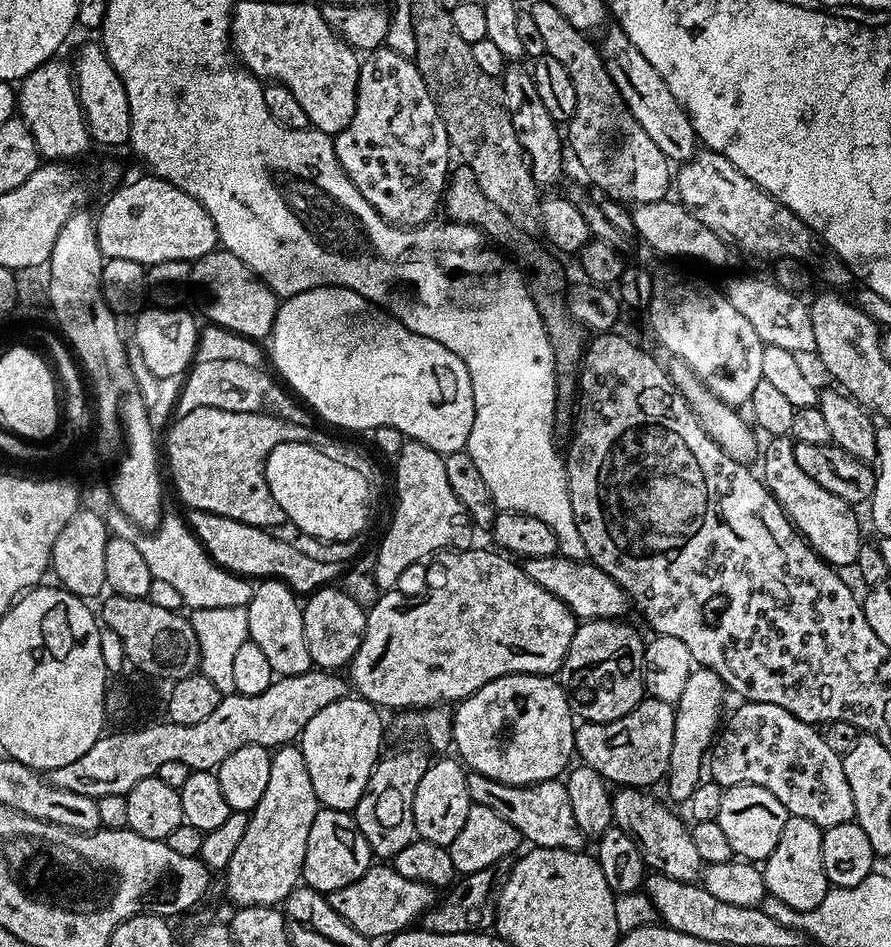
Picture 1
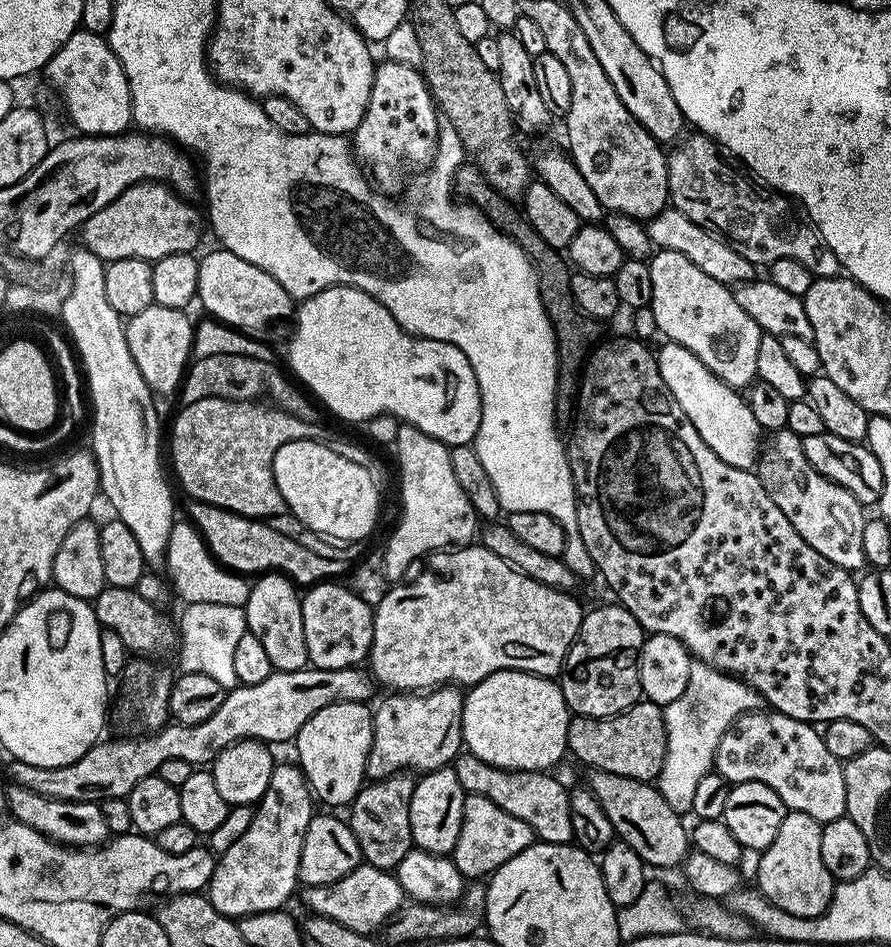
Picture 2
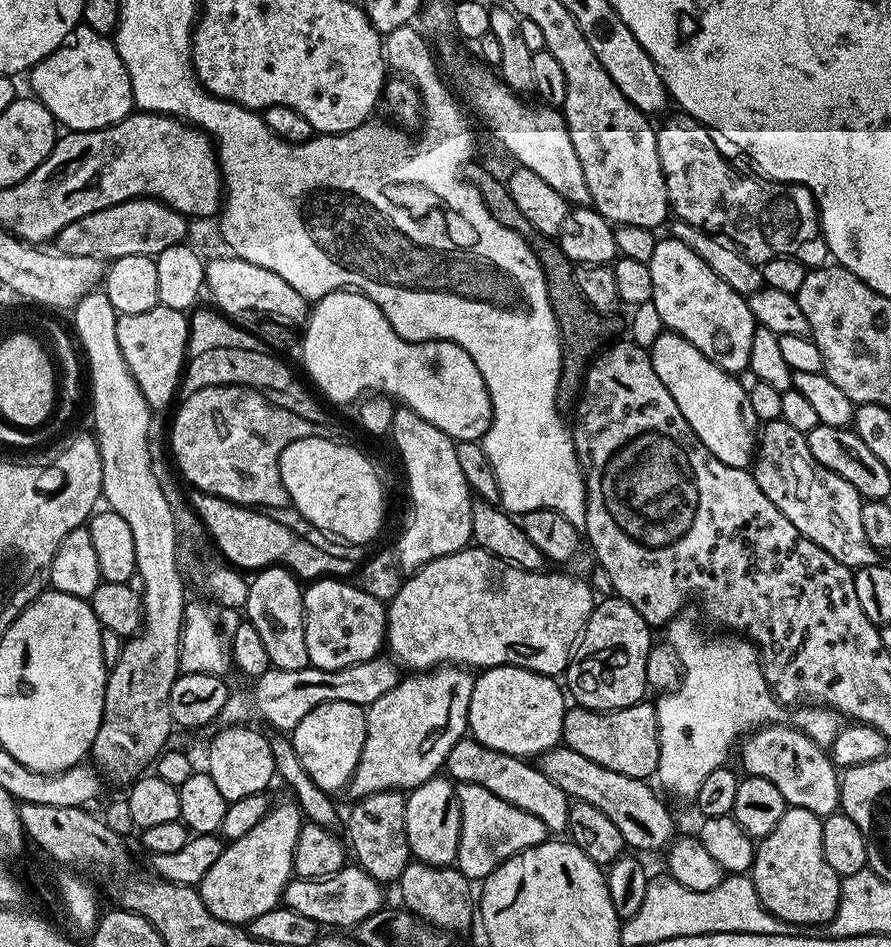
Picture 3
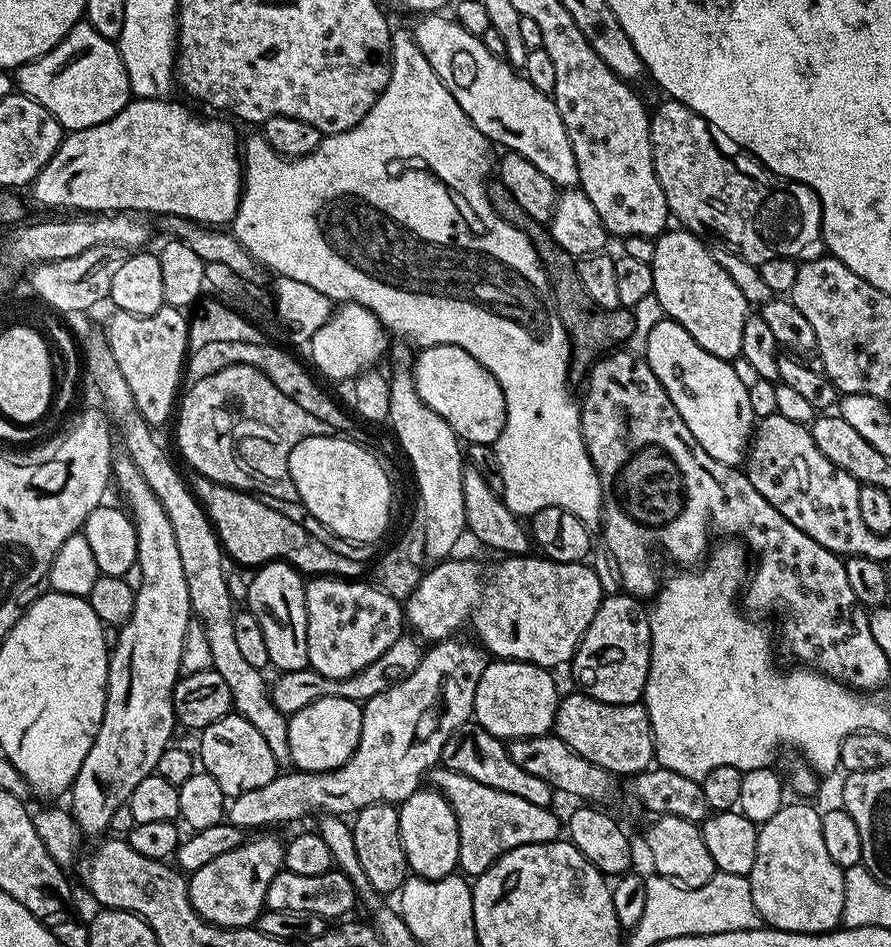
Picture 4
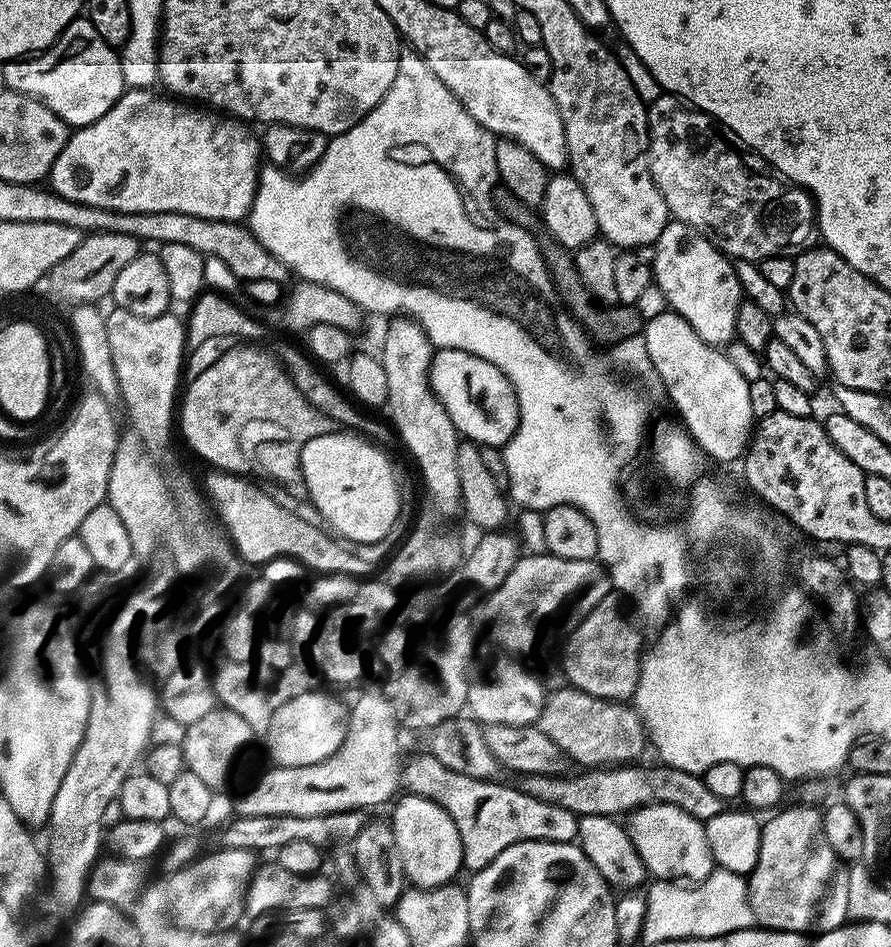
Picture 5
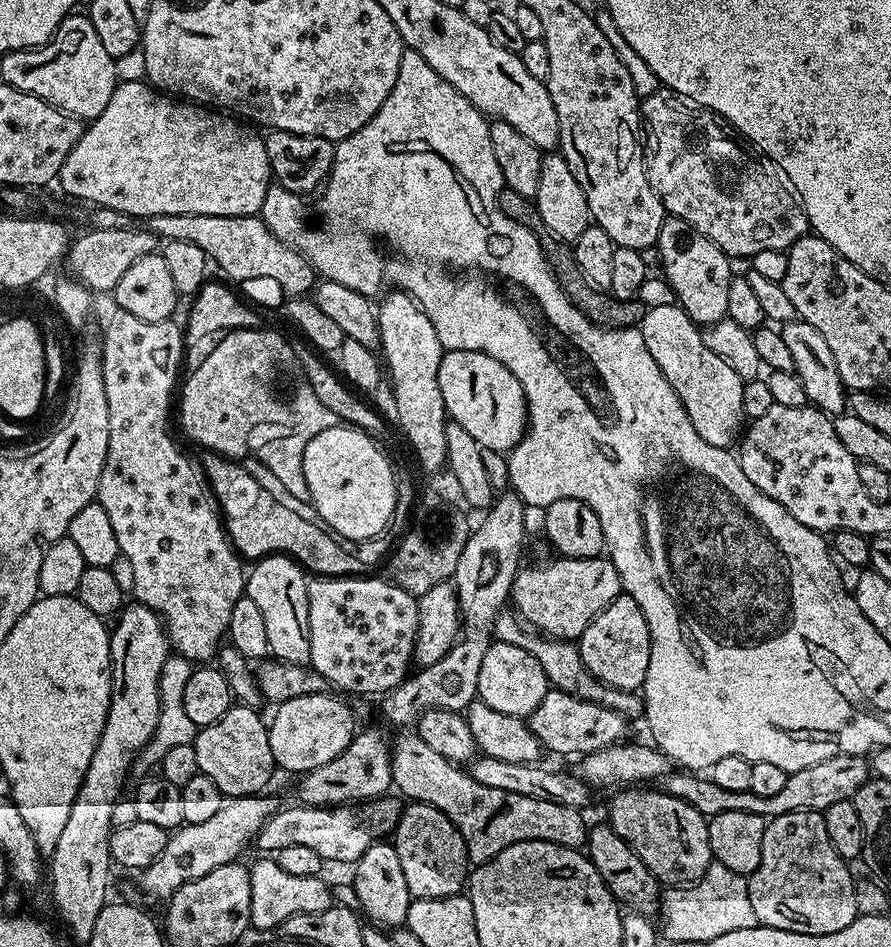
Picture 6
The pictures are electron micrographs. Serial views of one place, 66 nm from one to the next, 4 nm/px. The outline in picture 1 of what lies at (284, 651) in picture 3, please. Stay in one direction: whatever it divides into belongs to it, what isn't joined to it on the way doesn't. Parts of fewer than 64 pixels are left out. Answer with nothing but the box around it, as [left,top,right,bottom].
[246,578,313,677]

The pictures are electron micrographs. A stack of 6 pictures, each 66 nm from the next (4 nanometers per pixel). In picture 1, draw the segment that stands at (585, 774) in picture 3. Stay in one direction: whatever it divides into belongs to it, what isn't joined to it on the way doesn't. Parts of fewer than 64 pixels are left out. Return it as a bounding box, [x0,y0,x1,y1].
[612,787,702,881]

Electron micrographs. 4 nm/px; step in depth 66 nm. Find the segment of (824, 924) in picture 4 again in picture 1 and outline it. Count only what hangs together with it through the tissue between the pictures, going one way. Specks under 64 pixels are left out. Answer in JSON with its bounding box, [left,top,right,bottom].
[762,816,830,910]

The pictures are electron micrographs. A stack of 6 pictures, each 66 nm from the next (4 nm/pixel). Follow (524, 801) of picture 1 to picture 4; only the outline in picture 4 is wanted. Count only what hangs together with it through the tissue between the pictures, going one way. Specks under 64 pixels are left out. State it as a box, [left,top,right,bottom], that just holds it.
[440,722,553,808]

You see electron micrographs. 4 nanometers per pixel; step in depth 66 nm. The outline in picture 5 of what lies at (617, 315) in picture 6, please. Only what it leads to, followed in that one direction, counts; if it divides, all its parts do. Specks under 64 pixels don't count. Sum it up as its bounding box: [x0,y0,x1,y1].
[492,186,646,346]

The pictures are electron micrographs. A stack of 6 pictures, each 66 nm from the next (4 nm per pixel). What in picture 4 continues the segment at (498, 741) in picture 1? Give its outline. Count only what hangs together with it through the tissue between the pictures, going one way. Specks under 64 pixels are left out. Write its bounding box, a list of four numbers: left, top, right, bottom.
[472,659,558,742]

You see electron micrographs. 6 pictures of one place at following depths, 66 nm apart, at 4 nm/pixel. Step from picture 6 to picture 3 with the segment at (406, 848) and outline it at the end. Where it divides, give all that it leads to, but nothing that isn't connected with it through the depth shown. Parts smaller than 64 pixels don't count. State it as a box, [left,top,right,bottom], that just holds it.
[404,774,460,868]

